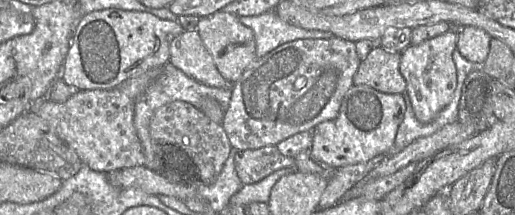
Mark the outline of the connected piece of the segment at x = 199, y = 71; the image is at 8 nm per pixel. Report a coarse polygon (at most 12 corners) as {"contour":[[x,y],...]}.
{"contour":[[197,29],[172,39],[169,62],[205,85],[232,89]]}

